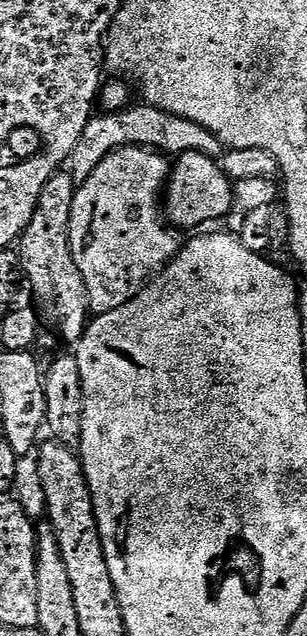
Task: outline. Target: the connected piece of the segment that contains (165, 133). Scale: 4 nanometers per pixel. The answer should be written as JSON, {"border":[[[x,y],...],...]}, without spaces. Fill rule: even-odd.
{"border":[[[137,104],[119,112],[94,115],[81,137],[77,140],[73,154],[69,158],[67,171],[78,186],[88,180],[96,166],[116,148],[154,148],[166,155],[180,156],[185,152],[203,151],[208,156],[218,157],[223,150],[219,139],[188,119],[177,118],[159,108]],[[173,153],[173,154],[172,154]]]}

